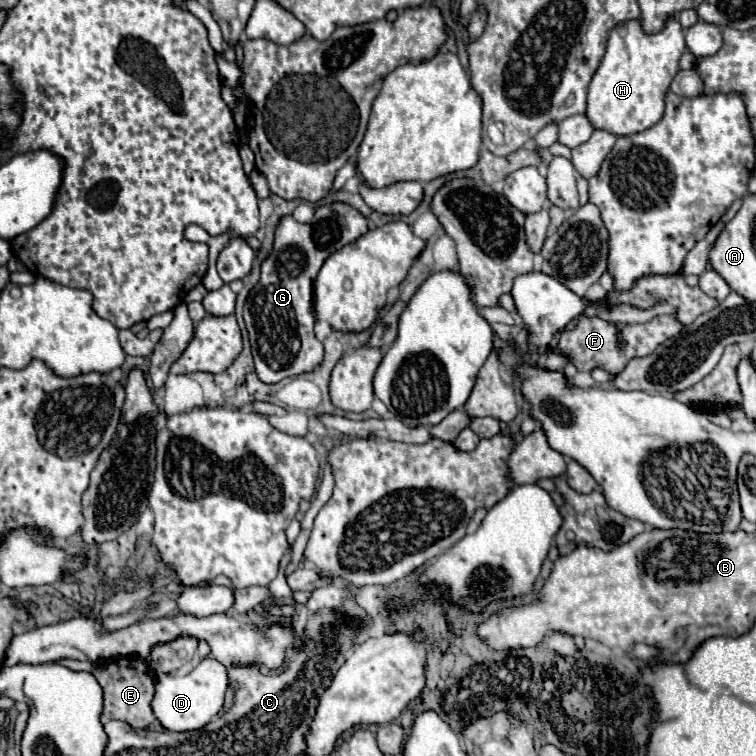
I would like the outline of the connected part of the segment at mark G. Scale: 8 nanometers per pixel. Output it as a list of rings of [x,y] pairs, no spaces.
[[[341,202],[319,206],[309,224],[299,224],[293,216],[283,216],[279,220],[273,250],[261,264],[261,278],[249,292],[243,312],[255,370],[263,382],[275,384],[283,378],[311,372],[321,364],[323,344],[313,332],[313,280],[327,256],[351,240],[357,240],[367,230],[367,218],[353,206]]]

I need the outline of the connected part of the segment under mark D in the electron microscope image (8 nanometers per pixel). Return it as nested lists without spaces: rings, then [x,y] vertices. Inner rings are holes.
[[[207,656],[185,676],[157,676],[155,678],[155,696],[153,696],[153,712],[163,724],[165,730],[185,732],[203,728],[223,706],[223,696],[227,690],[227,670],[213,656]]]

